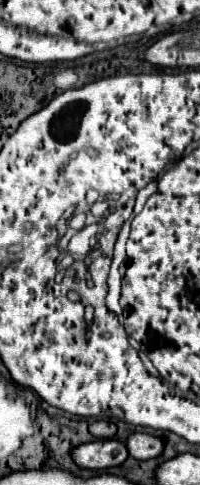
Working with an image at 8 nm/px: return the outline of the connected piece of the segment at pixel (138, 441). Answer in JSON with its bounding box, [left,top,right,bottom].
[127,434,163,460]

